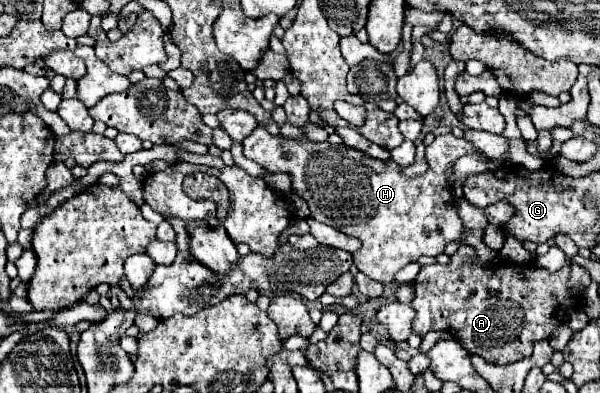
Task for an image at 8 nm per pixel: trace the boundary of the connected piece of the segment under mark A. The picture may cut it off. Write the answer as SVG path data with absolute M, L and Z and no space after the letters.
M462 245L460 251L450 257L448 265L436 263L420 269L414 281L416 297L410 303L410 307L416 309L412 323L416 333L426 335L428 331L460 329L464 347L470 353L484 357L488 363L508 365L530 357L532 345L550 339L550 335L566 323L568 313L584 299L584 289L574 293L568 283L568 263L552 273L534 263L478 265L474 257L476 251Z

